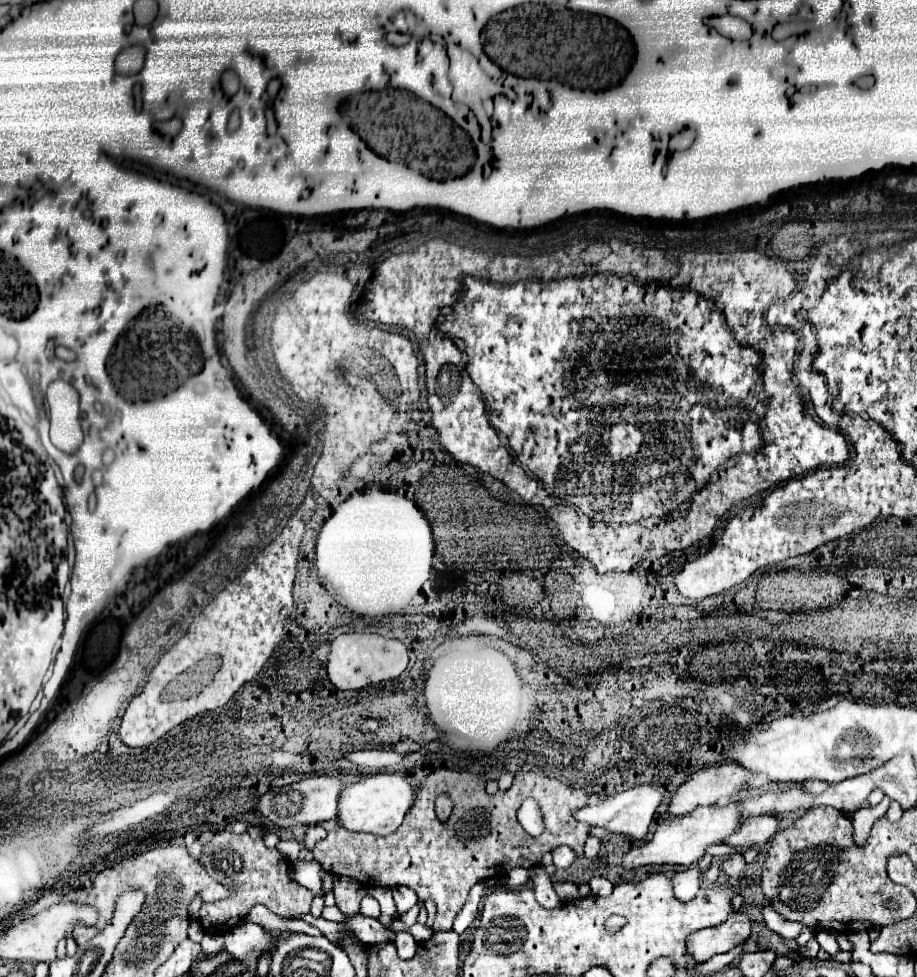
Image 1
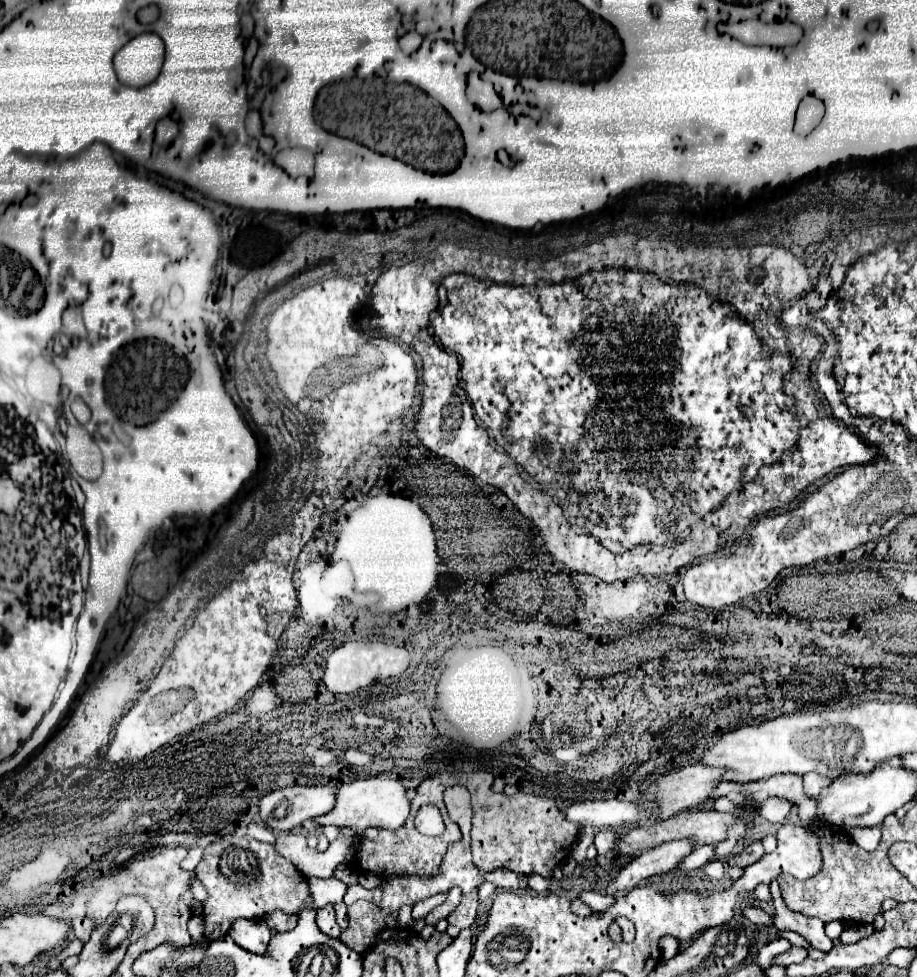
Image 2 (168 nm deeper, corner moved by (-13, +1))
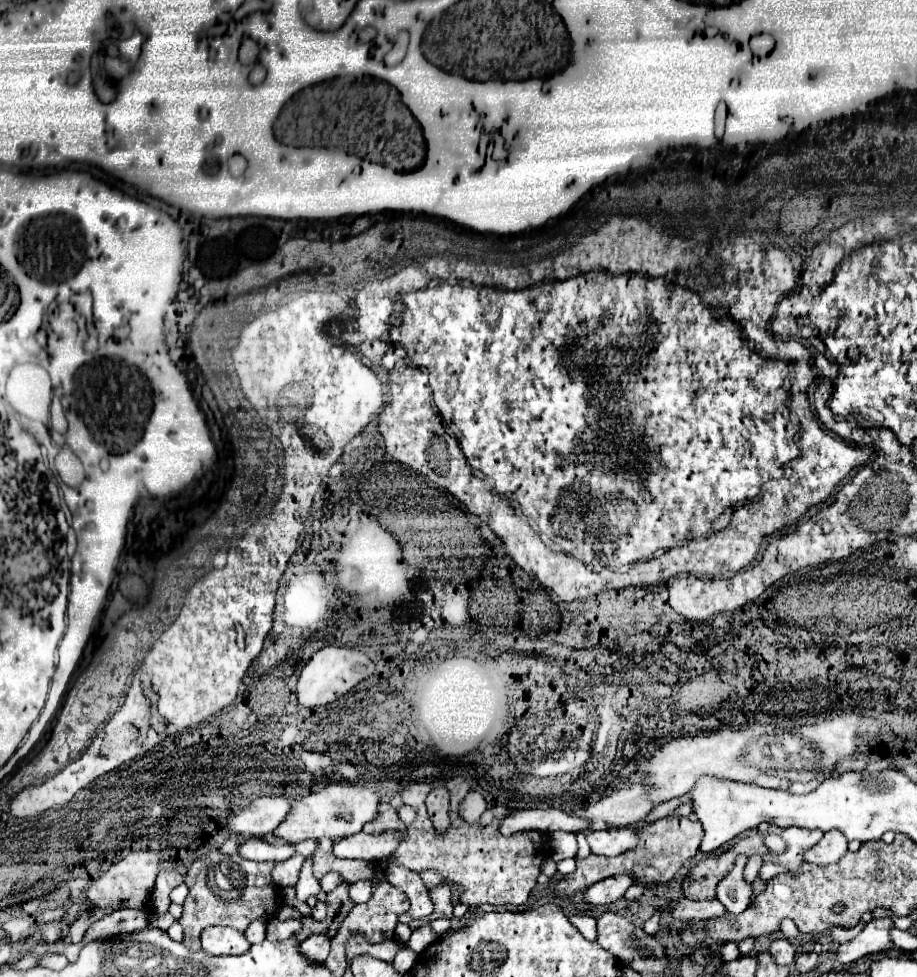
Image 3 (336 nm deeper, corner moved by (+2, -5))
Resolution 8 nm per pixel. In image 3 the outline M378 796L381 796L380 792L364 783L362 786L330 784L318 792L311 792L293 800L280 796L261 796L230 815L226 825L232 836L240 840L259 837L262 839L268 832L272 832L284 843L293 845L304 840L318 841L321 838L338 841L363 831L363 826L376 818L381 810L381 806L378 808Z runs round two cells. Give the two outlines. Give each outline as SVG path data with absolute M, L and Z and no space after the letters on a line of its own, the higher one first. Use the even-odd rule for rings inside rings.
M330 784L318 790L293 799L286 818L272 832L276 838L280 838L284 843L299 844L304 840L320 840L321 838L331 838L338 841L341 838L353 836L357 832L363 831L363 826L370 823L381 810L378 808L378 796L380 792L362 786L342 786L342 784Z
M261 796L228 817L226 823L232 836L259 838L273 832L283 822L293 801L280 796Z

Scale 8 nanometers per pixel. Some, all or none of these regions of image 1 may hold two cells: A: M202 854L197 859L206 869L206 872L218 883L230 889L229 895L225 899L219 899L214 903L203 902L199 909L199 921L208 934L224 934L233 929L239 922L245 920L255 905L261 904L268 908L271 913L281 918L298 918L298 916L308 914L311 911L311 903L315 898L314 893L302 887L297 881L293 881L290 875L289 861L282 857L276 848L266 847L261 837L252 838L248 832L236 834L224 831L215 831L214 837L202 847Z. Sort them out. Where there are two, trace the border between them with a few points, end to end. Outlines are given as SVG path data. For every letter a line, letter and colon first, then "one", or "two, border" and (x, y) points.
A: one

